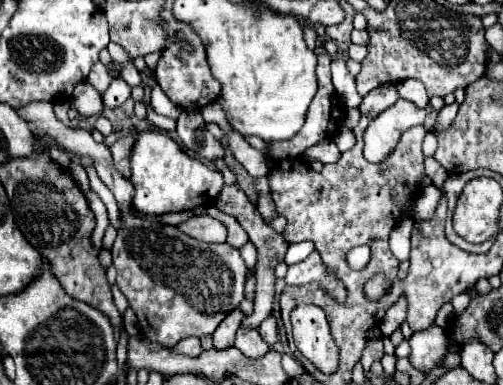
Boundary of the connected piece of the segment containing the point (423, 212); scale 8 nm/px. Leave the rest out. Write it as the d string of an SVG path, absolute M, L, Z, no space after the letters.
M426 185L414 203L414 219L430 219L438 201L440 201L440 189L434 185Z

